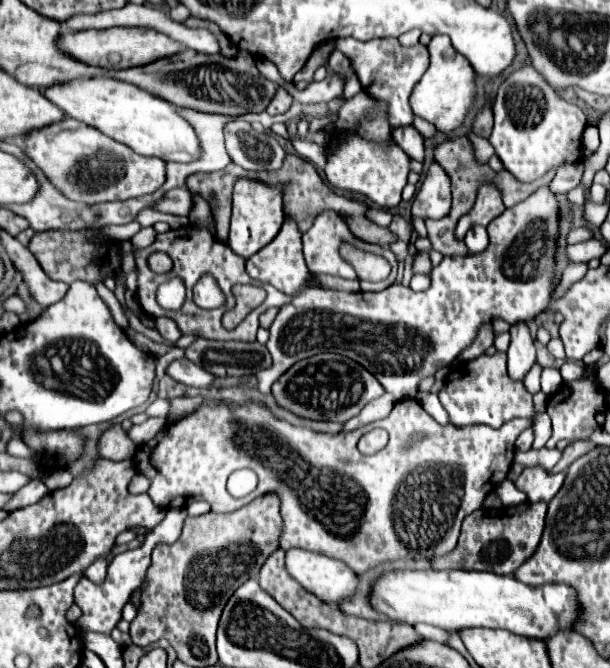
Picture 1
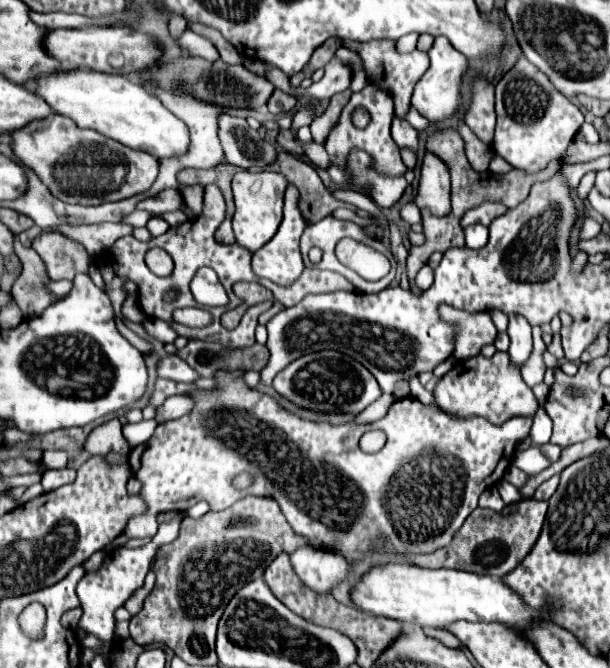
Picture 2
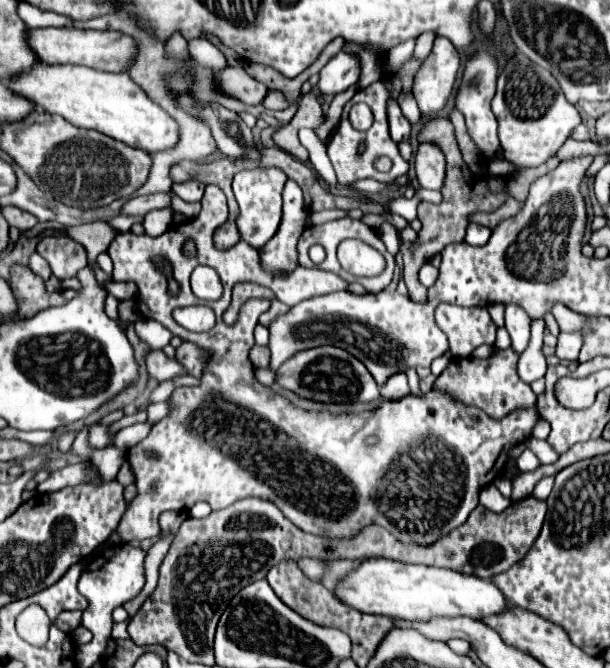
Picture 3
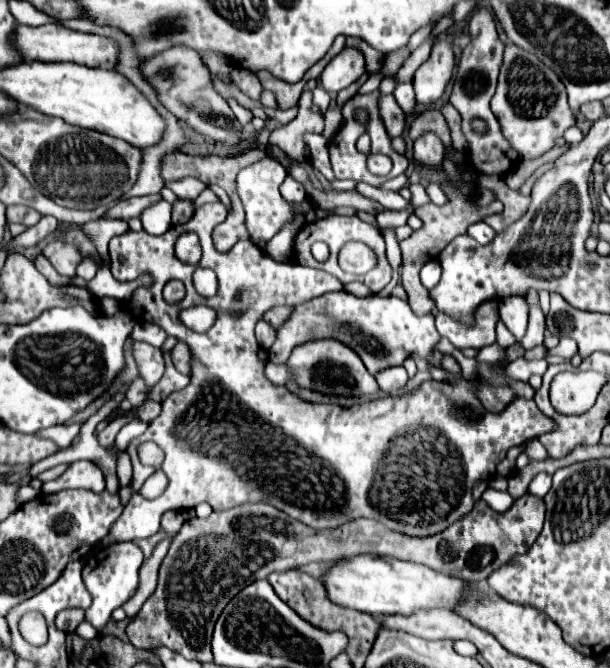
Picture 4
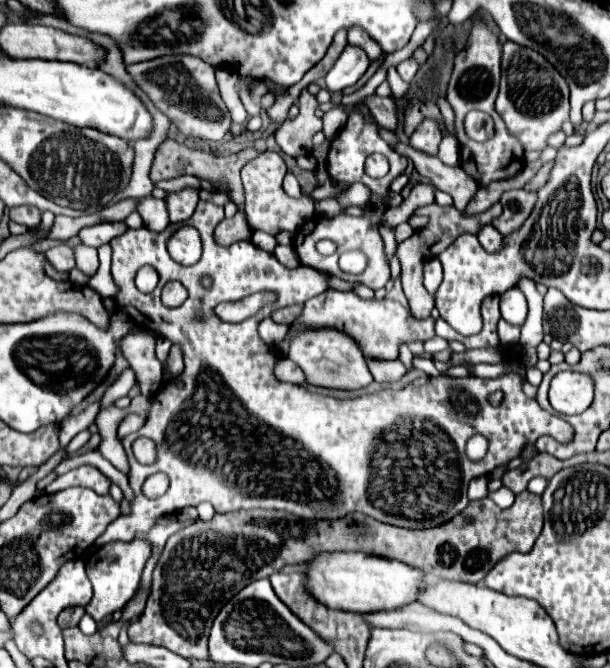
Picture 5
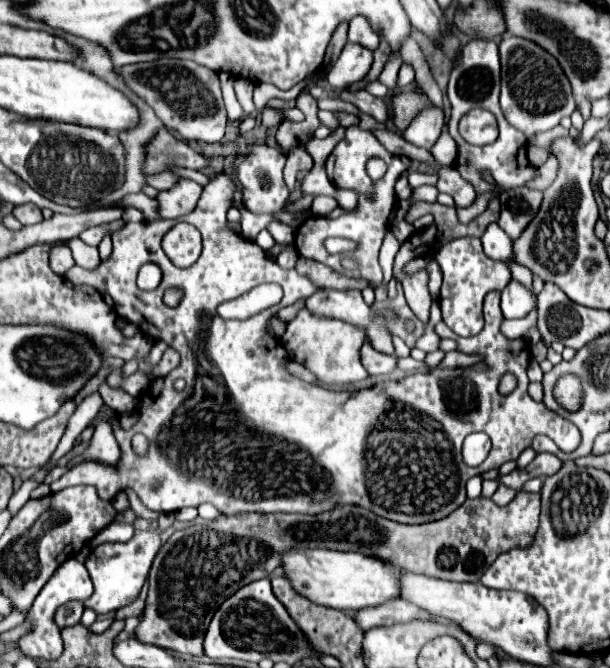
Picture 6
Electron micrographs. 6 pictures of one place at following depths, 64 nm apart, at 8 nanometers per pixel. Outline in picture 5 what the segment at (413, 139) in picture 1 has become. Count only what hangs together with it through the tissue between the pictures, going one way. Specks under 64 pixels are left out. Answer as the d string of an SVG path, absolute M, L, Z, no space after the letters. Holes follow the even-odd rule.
M372 94L372 96L362 98L360 102L366 104L366 108L370 110L372 118L380 126L384 126L388 130L394 130L396 128L396 124L398 124L398 112L396 112L396 104L394 104L392 98L380 98L380 96Z

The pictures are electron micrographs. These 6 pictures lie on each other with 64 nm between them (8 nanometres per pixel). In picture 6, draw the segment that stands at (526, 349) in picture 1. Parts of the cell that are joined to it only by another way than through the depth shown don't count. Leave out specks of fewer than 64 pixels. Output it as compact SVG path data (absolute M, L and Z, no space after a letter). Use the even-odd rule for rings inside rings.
M514 278L502 292L502 312L506 318L522 318L534 308L534 294Z

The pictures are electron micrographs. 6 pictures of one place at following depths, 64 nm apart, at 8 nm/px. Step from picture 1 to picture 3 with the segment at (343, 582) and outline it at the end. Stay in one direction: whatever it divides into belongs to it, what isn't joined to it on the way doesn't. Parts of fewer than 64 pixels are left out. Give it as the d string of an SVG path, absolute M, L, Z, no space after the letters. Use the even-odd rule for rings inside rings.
M304 558L304 560L300 560L298 562L298 566L300 566L300 570L306 574L306 576L310 576L310 580L320 580L322 578L322 574L324 574L324 566L326 566L326 562L322 562L322 560L312 560L312 558Z

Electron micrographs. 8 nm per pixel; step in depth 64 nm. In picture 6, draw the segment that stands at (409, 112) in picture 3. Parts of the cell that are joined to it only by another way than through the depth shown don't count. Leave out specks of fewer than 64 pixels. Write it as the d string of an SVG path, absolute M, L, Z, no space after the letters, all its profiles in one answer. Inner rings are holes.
M392 52L386 66L384 66L384 70L382 70L382 74L380 74L380 82L384 86L388 86L390 90L396 90L396 78L398 78L400 66L402 66L402 58L396 52Z

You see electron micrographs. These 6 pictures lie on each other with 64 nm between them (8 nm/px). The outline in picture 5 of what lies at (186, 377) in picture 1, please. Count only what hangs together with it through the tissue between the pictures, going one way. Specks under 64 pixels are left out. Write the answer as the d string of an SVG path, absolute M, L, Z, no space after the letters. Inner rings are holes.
M148 332L124 336L118 342L118 350L134 368L138 380L144 380L144 386L140 386L142 394L152 396L162 382L162 364L154 356L154 336Z

